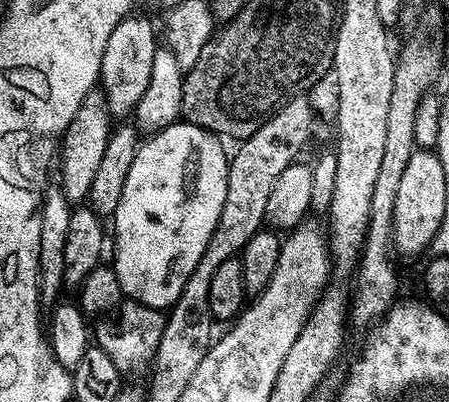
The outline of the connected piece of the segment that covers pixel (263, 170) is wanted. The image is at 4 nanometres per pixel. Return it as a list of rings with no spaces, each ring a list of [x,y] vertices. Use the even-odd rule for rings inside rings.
[[[298,94],[288,99],[278,110],[253,134],[244,139],[239,150],[230,157],[227,171],[225,206],[218,217],[217,228],[210,238],[208,255],[215,256],[216,263],[228,257],[236,257],[244,245],[262,229],[266,221],[265,207],[273,185],[281,172],[294,163],[309,140],[313,126],[313,108],[308,95]]]

